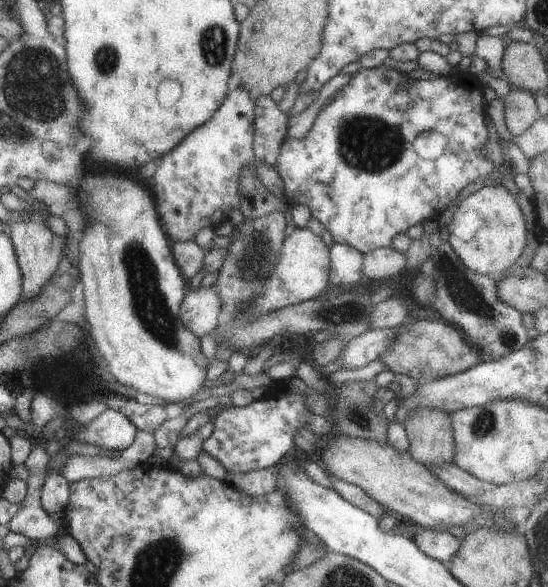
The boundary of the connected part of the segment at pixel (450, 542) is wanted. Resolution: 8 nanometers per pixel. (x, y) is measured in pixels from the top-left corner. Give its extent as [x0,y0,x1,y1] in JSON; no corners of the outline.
[414,529,461,561]

